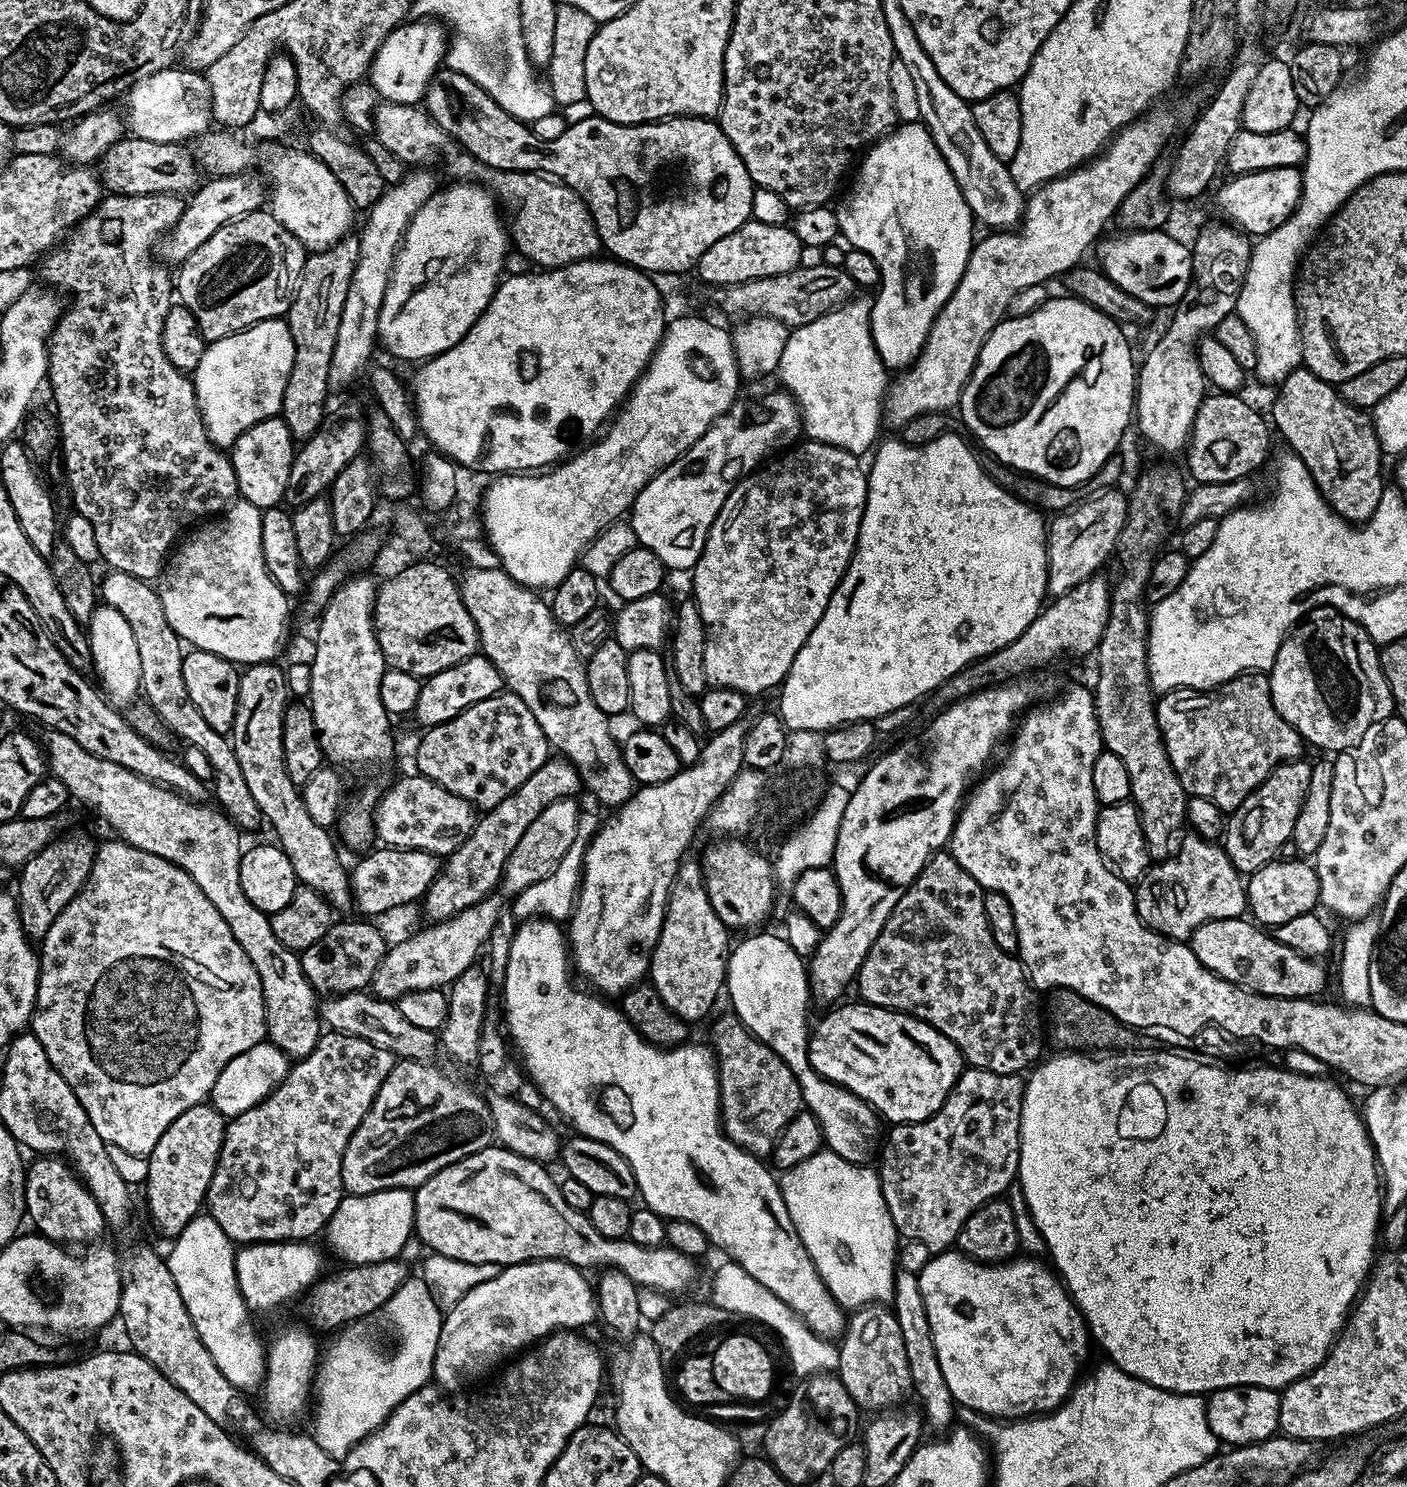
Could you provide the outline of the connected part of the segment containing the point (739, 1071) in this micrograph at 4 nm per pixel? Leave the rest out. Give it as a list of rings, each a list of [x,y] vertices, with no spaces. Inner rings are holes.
[[[730,1018],[717,1030],[714,1052],[718,1057],[720,1123],[724,1135],[752,1156],[771,1157],[780,1131],[802,1108],[794,1074],[770,1047],[753,1039],[736,1018]]]

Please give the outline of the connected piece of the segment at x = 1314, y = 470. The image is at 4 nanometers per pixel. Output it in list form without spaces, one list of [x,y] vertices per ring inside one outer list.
[[[1303,366],[1293,367],[1292,373],[1275,389],[1271,423],[1284,435],[1291,451],[1310,470],[1321,496],[1342,520],[1366,522],[1378,510],[1386,487],[1380,473],[1382,449],[1371,415],[1355,408],[1340,397],[1337,385],[1328,384],[1318,374]]]

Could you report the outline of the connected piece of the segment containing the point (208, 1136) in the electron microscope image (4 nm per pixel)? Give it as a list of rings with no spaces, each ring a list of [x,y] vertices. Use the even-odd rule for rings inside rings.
[[[211,1103],[195,1104],[190,1106],[190,1110],[178,1114],[178,1118],[170,1122],[170,1126],[166,1126],[166,1134],[158,1138],[158,1146],[154,1146],[154,1150],[147,1156],[148,1177],[144,1179],[142,1191],[148,1199],[148,1216],[162,1235],[169,1238],[180,1236],[190,1221],[201,1215],[208,1199],[208,1187],[214,1178],[218,1154],[222,1150],[225,1127],[225,1116],[217,1108],[213,1108]]]

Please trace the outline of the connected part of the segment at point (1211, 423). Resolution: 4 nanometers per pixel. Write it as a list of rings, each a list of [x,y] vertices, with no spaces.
[[[1213,391],[1205,395],[1204,401],[1198,406],[1186,445],[1186,472],[1191,479],[1193,476],[1196,484],[1234,482],[1243,476],[1251,477],[1255,468],[1263,466],[1264,459],[1268,456],[1268,447],[1272,444],[1273,433],[1269,421],[1265,417],[1264,421],[1242,397],[1243,395],[1231,392]]]

